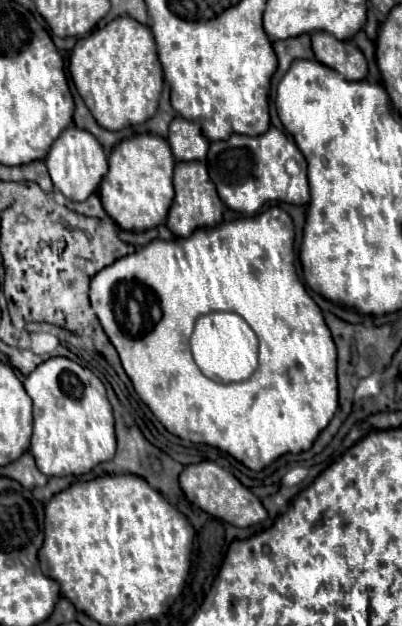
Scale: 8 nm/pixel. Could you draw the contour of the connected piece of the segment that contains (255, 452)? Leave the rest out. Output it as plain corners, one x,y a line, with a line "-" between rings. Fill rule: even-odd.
269,207
263,213
257,213
255,217
241,217
229,223
221,223
213,229
197,229
189,239
171,239
171,241
163,241
163,239
155,239
149,245
145,245
143,249
135,251
133,255
127,255
125,259
115,261
113,265
101,269
93,279
91,279
91,305
105,329
105,333
109,335
111,343
115,345
123,369
129,375
137,395
141,397
141,401
155,413
155,417
165,425
165,429
185,441
193,441
193,443
203,443
203,445
211,445
217,447
229,455
233,455
239,463
243,463
245,467
249,467
251,471
261,471
265,469
269,463
273,463
277,457
285,455
285,453
301,453
307,451
313,441
317,439
317,435
327,427
327,423
331,421
331,417
337,411
337,352
335,343
329,335
329,329
323,321
323,313
317,307
317,303
309,297
309,293
305,291
303,283
297,277
297,269
295,269
295,251
293,251
293,221
291,217
281,209
281,207
-
213,311
233,311
237,315
241,315
251,329
257,333
259,337
259,369
251,375
251,379
243,381
243,383
215,383
211,379
207,379
199,367
193,361
191,349
189,349
189,337
193,331
193,325
197,321
197,317
213,313

